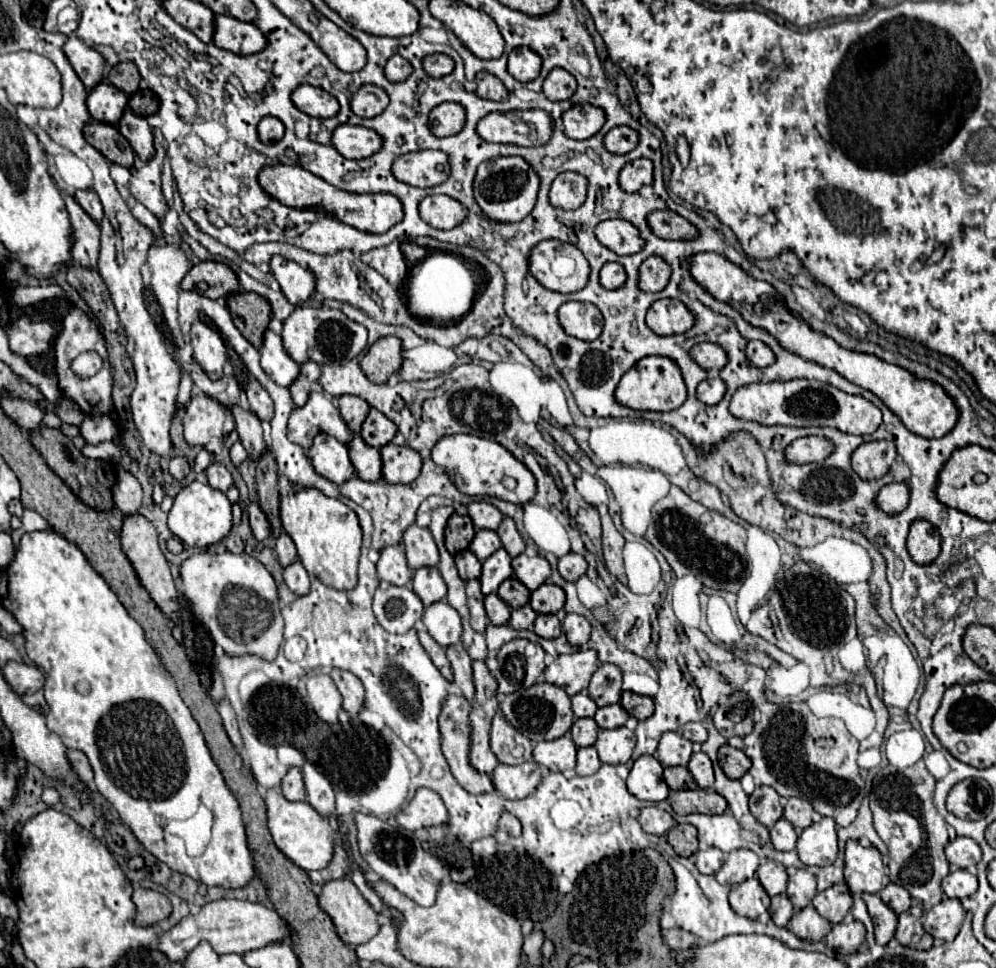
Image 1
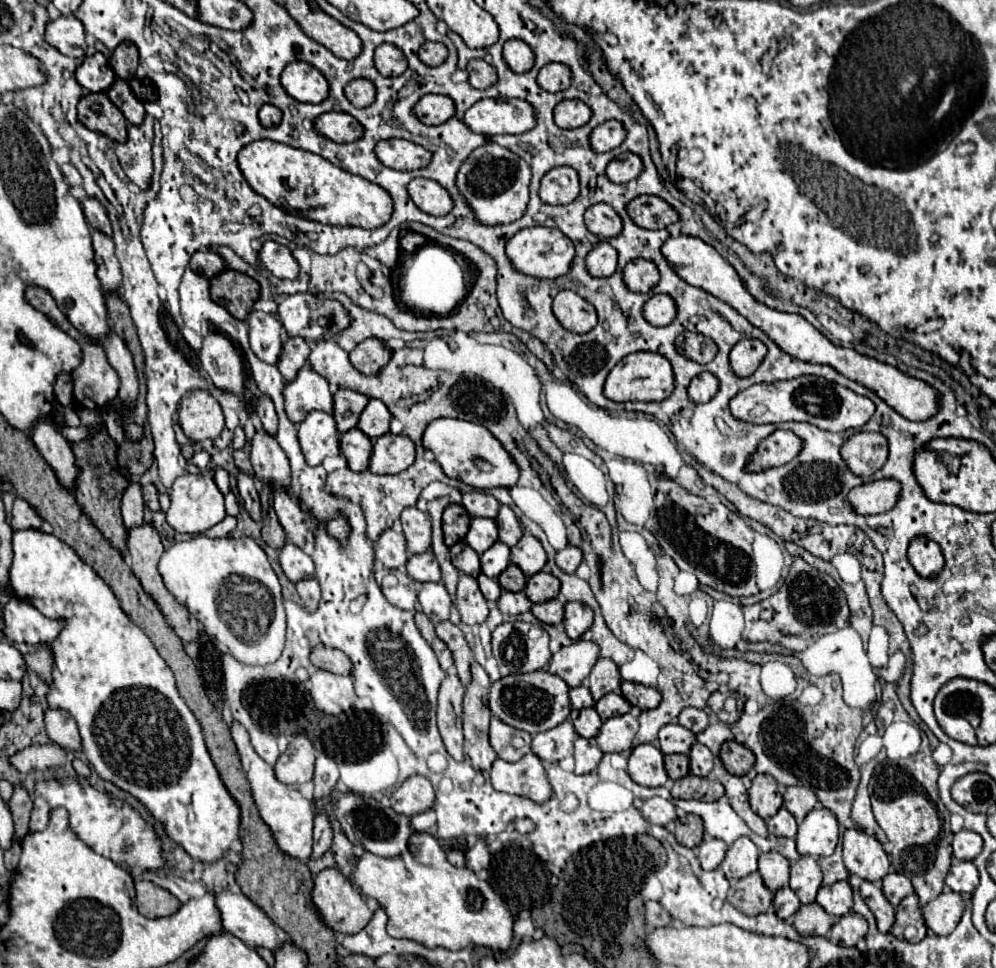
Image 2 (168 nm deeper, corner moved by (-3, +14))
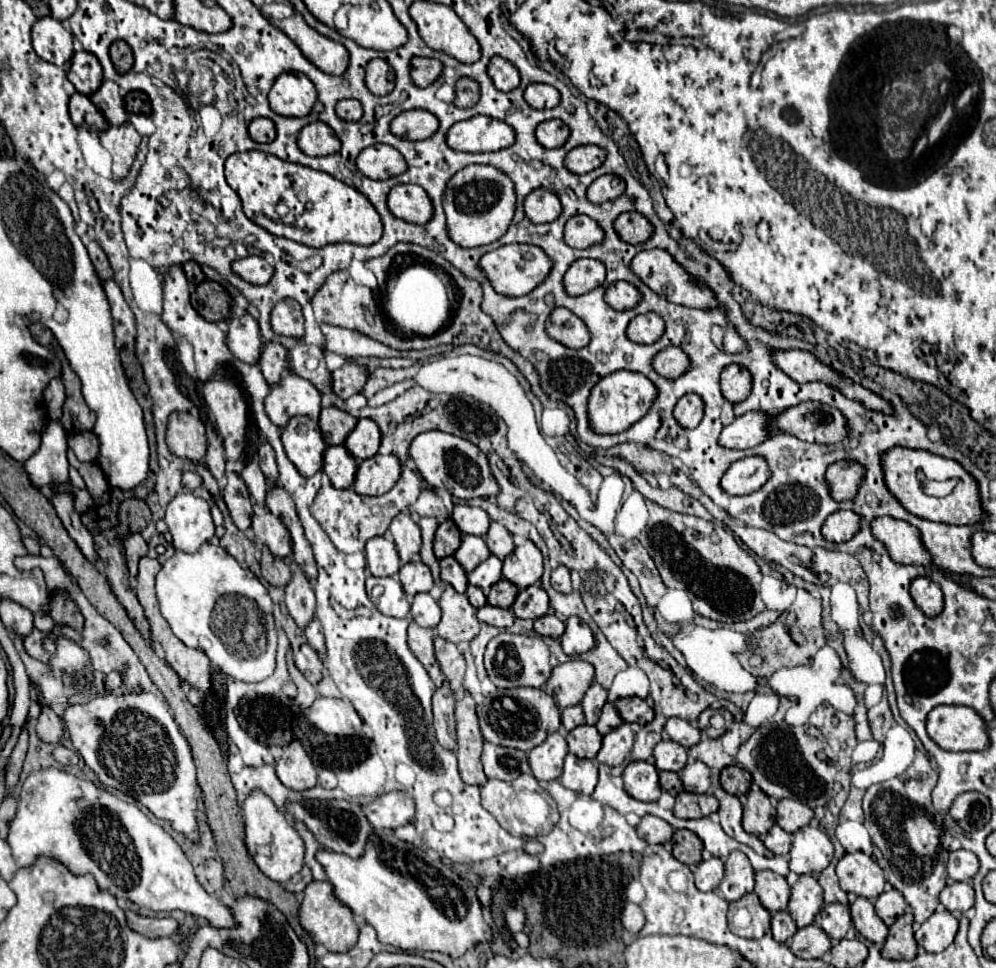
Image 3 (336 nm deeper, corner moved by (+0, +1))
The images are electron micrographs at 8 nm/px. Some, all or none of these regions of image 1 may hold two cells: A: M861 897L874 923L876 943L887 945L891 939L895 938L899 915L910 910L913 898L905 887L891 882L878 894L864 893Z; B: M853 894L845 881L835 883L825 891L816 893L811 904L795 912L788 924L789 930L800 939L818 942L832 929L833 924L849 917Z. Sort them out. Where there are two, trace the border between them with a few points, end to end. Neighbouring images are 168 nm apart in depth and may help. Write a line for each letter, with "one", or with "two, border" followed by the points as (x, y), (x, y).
A: two, border (876, 894), (887, 904), (898, 916)
B: two, border (812, 904), (815, 910), (832, 924)

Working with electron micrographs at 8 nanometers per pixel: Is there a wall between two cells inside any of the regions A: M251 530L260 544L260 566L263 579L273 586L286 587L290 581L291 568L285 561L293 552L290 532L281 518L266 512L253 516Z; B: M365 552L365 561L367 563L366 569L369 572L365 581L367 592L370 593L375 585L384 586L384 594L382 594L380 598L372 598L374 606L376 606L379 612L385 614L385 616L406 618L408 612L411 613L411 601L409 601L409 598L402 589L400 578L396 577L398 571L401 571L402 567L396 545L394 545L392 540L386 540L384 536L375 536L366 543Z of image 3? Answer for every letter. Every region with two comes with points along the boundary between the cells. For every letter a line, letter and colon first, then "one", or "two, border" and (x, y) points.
A: two, border (260, 546), (264, 544), (272, 553), (284, 559)
B: two, border (369, 574), (374, 576), (395, 576)

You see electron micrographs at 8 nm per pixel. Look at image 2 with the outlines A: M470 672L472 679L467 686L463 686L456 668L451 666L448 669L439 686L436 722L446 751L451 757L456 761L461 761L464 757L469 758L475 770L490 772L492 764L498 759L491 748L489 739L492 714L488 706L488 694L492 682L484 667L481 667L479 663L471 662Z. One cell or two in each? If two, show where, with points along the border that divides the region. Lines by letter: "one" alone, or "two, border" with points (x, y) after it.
A: two, border (464, 686), (461, 701), (461, 728), (463, 731), (462, 750), (465, 756)

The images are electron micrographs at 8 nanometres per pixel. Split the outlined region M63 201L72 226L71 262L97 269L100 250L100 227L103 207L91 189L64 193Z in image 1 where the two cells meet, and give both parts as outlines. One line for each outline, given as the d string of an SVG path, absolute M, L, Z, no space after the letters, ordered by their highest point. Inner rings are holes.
M78 189L72 194L78 204L82 206L82 209L90 215L91 219L100 224L103 218L103 207L98 194L91 189Z
M64 193L63 201L72 226L71 262L97 269L100 250L100 227L82 209L72 193Z

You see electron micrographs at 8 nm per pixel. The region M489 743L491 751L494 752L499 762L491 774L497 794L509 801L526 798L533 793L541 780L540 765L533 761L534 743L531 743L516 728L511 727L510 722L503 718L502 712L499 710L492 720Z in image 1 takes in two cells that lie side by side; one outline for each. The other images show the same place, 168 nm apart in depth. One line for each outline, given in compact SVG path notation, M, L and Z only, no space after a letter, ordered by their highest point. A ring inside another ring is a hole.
M499 710L492 720L489 743L499 764L521 765L533 760L534 743L511 727L510 722L503 718Z
M526 761L521 765L498 764L491 777L497 794L506 800L526 798L541 780L540 765Z

